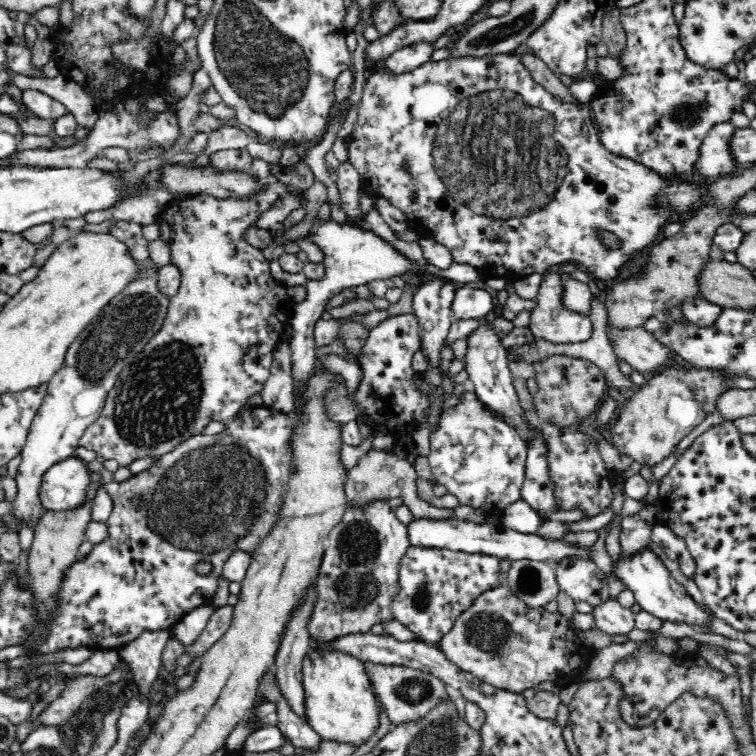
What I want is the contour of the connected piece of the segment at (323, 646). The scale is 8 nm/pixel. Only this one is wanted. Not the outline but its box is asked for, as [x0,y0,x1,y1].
[302,636,379,743]

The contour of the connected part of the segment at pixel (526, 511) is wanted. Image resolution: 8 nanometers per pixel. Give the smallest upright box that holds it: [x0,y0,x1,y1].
[499,499,544,534]

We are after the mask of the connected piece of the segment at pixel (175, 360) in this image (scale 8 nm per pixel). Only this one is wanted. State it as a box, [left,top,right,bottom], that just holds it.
[79,147,308,467]

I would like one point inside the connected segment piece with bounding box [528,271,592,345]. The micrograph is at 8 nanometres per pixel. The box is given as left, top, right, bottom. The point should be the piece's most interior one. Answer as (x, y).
(549, 322)

